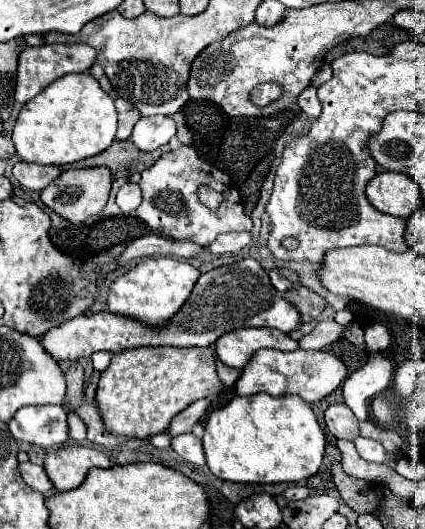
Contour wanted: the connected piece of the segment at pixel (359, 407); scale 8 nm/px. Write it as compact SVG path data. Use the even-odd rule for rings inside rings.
M370 353L368 363L344 381L344 403L352 409L358 421L366 421L370 417L370 401L390 387L392 371L392 363L386 357L380 353Z

